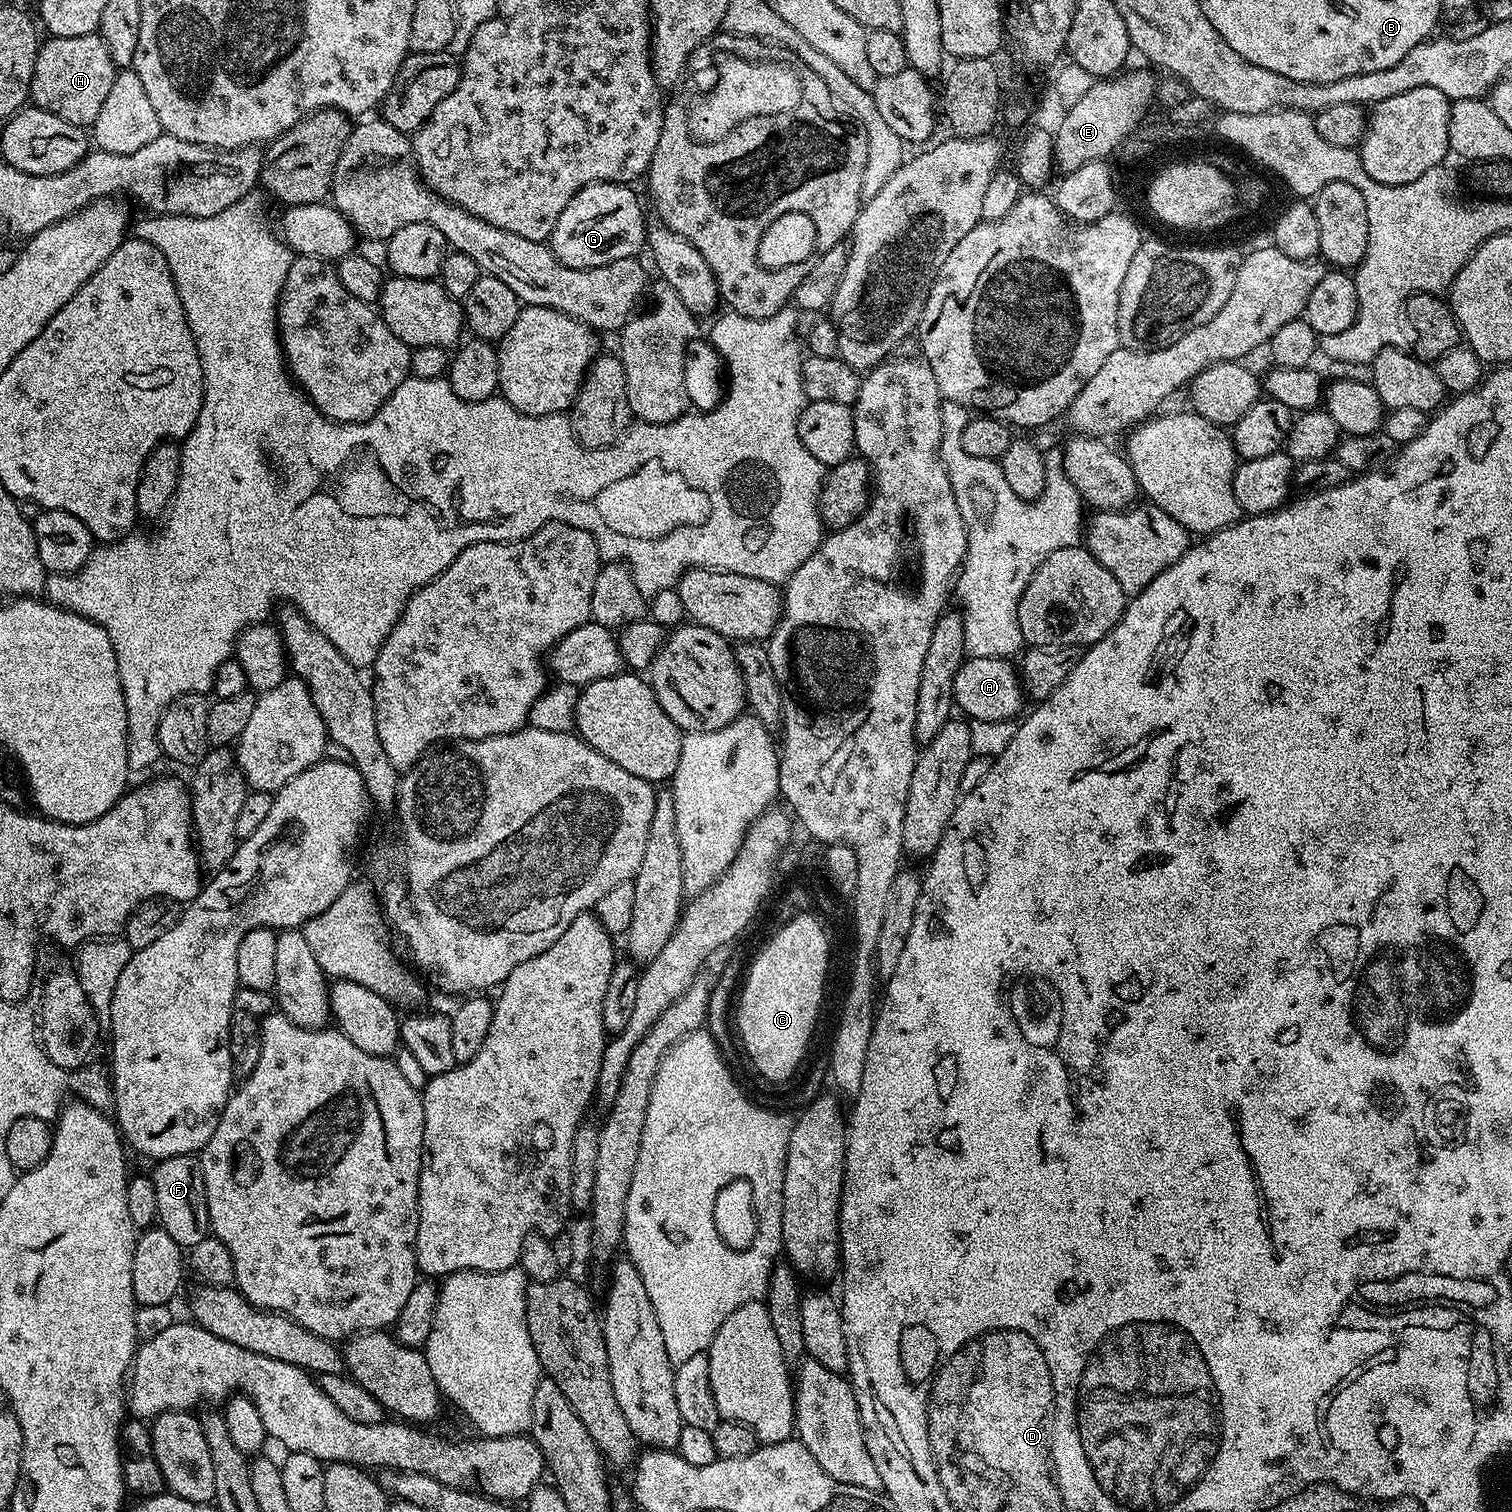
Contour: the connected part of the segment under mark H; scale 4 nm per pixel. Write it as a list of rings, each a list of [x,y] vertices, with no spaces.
[[[96,32],[78,38],[54,36],[45,41],[36,50],[31,103],[71,124],[90,126],[98,118],[118,71],[106,42]]]

